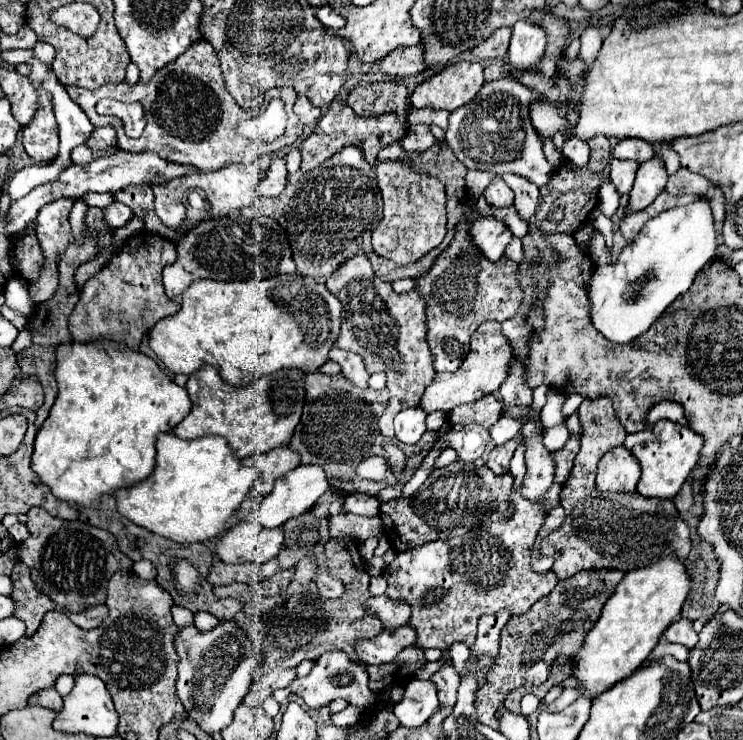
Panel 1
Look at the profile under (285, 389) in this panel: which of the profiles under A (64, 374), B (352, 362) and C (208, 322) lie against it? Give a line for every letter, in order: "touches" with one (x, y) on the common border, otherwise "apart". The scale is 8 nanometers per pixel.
A: touches (190, 409)
B: apart
C: touches (250, 383)

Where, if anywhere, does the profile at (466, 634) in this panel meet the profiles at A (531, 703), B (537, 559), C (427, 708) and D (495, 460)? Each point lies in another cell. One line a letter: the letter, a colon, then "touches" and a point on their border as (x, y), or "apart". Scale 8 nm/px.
A: apart
B: touches (530, 563)
C: apart
D: touches (512, 455)

